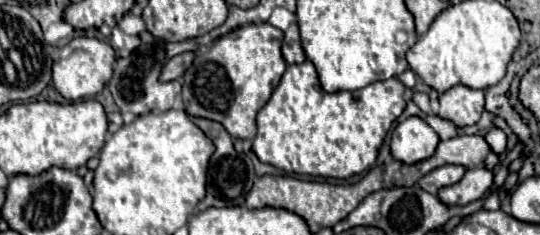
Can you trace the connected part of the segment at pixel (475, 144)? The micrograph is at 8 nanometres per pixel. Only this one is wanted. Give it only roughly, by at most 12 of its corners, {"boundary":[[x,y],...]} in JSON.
{"boundary":[[482,136],[440,142],[434,156],[404,172],[404,186],[446,164],[466,168],[484,162],[490,148]]}

